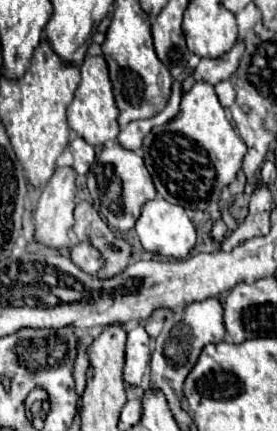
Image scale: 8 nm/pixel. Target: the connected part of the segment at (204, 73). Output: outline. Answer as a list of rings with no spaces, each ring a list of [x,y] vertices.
[[[239,39],[235,43],[235,47],[231,47],[231,51],[227,51],[227,55],[221,55],[219,59],[201,59],[199,65],[195,67],[193,75],[183,81],[183,91],[189,91],[191,85],[201,79],[211,85],[215,85],[223,79],[229,79],[235,73],[235,69],[239,67],[241,57],[243,57],[243,39]]]

